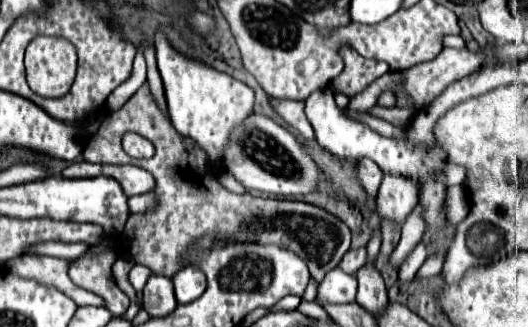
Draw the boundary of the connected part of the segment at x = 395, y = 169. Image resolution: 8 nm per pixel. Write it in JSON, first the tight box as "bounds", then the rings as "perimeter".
{"bounds":[305,64,503,254],"perimeter":[[[503,64],[497,66],[485,66],[465,78],[459,78],[455,82],[451,82],[451,86],[447,86],[429,106],[419,108],[419,112],[411,118],[411,122],[405,128],[405,136],[401,138],[385,138],[381,134],[377,134],[375,130],[371,130],[369,126],[365,126],[363,122],[351,120],[333,100],[333,92],[325,90],[317,90],[315,94],[311,94],[305,100],[305,114],[315,130],[315,138],[319,142],[321,148],[325,148],[327,152],[331,152],[337,158],[359,158],[359,156],[367,156],[371,160],[377,162],[377,166],[391,176],[403,176],[403,178],[411,178],[419,184],[419,204],[423,206],[423,220],[425,220],[425,228],[441,228],[441,236],[437,236],[435,240],[431,240],[427,244],[427,252],[429,254],[441,254],[445,250],[449,250],[451,246],[451,238],[455,236],[455,226],[445,218],[445,198],[447,198],[447,186],[441,180],[435,180],[445,164],[447,164],[447,152],[441,148],[441,142],[435,140],[435,122],[447,112],[451,110],[455,104],[485,94],[487,90],[491,90],[493,86],[497,86],[497,76],[503,76]]]}

